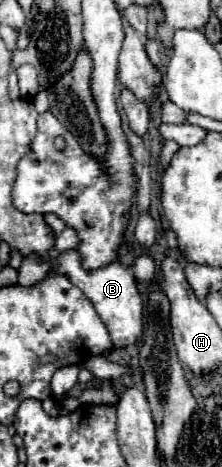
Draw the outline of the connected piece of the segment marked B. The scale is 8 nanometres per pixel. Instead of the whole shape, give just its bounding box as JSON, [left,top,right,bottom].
[53,250,143,348]

